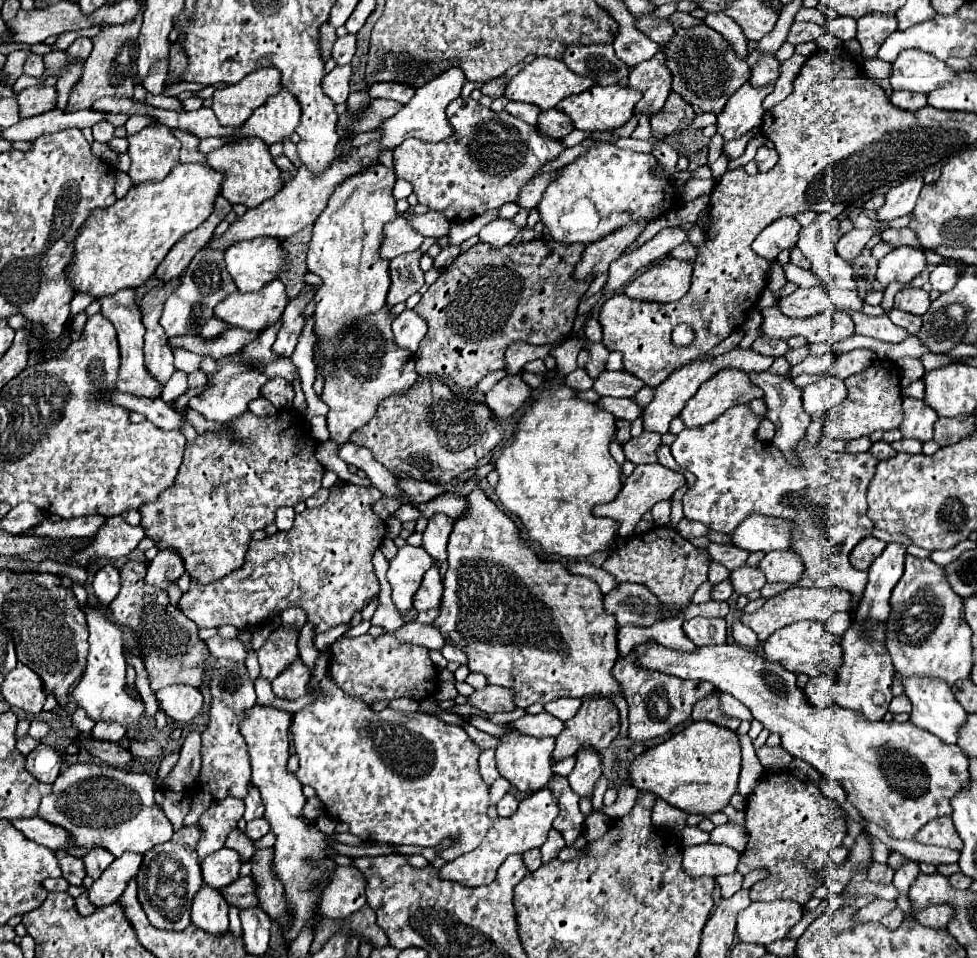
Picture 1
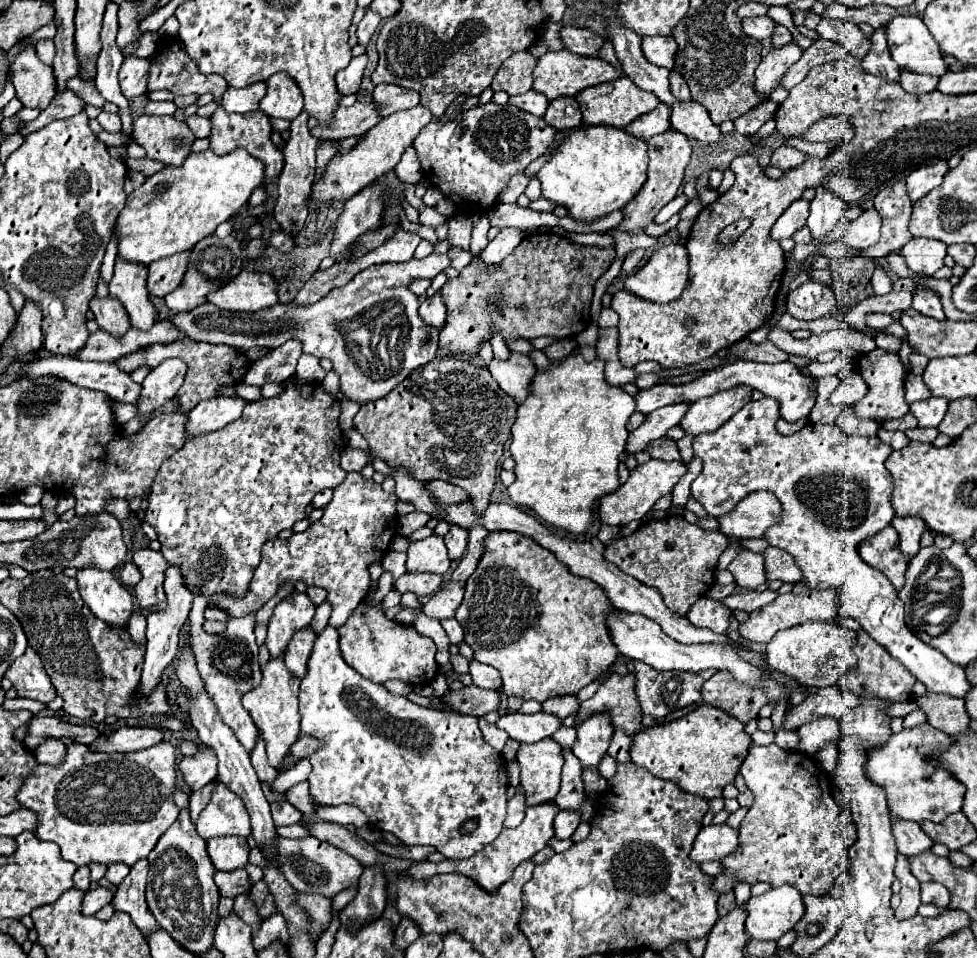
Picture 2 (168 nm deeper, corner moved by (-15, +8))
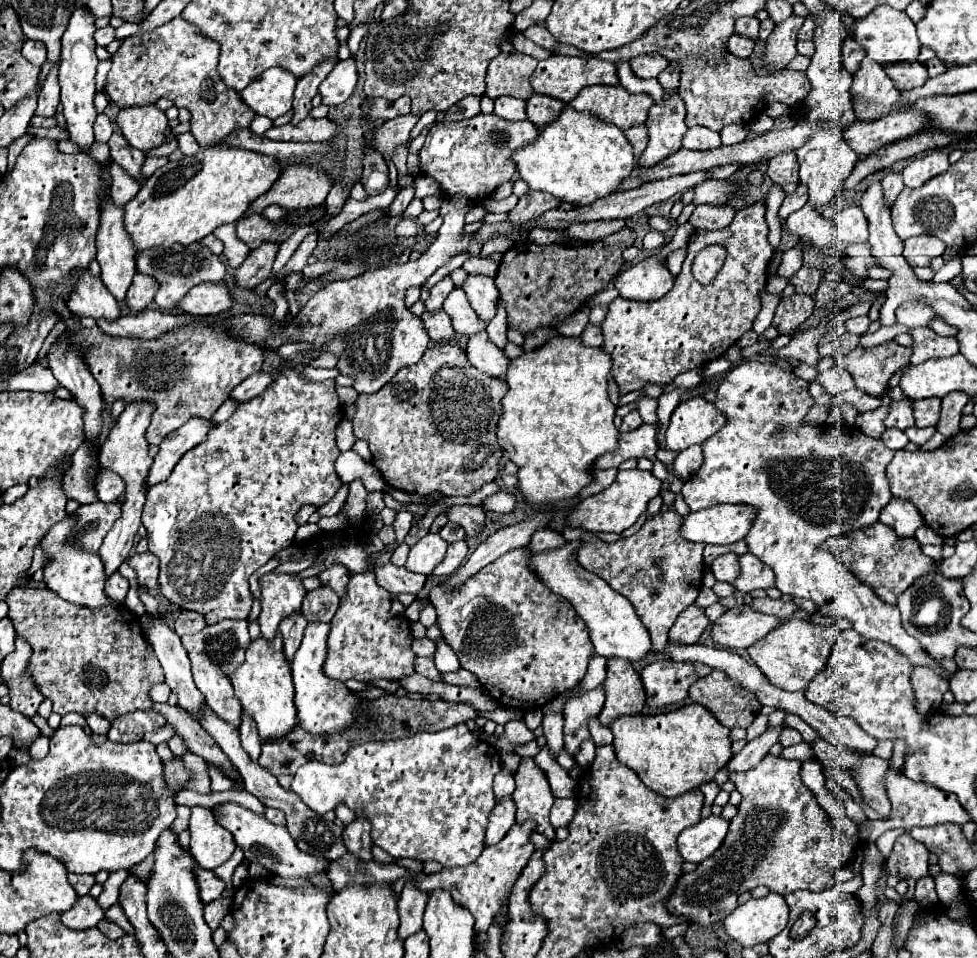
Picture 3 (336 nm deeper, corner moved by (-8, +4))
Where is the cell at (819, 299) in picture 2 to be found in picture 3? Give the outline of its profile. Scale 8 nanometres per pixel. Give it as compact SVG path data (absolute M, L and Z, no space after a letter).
M793 295L789 299L781 299L773 317L773 325L781 335L791 335L811 313L813 299L809 295Z

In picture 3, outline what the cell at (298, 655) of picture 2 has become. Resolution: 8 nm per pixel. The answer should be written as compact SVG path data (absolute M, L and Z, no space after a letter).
M295 611L295 613L287 615L287 617L281 621L281 625L279 625L279 629L281 629L281 633L283 633L283 643L285 643L285 657L287 657L289 661L293 659L295 651L299 649L299 643L301 643L301 639L303 639L305 627L307 627L307 619L303 617L301 611Z

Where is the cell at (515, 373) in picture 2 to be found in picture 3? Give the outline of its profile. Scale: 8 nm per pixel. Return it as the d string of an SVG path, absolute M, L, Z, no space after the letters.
M485 331L467 337L467 359L471 361L473 367L477 367L479 371L483 371L487 375L505 377L505 373L507 373L509 359L497 345L493 345L489 341Z

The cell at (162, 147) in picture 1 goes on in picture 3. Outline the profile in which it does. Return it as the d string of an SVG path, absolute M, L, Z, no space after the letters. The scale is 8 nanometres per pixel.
M155 105L127 107L121 109L115 117L121 135L139 151L149 151L165 143L165 129L169 119Z

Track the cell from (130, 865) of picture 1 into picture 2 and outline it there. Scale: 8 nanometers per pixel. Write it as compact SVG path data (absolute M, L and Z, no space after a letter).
M98 887L98 889L92 889L86 893L84 897L84 915L94 915L100 907L108 905L112 901L112 891L106 889L106 887Z

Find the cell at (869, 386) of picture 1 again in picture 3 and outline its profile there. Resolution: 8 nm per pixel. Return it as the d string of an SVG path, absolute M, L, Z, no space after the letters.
M887 341L875 347L855 347L843 357L843 367L851 373L857 389L881 397L893 373L909 365L911 347Z

